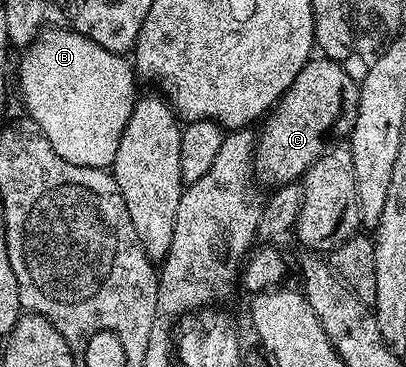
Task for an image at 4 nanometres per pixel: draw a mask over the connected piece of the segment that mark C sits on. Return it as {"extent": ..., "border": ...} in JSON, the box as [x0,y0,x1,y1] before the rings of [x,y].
{"extent":[256,56,359,186],"border":[[[323,56],[311,57],[293,79],[292,86],[265,119],[262,132],[256,138],[256,158],[259,171],[274,186],[295,183],[305,175],[326,150],[324,136],[340,120],[343,129],[354,124],[359,106],[359,83],[347,74],[341,61]]]}

